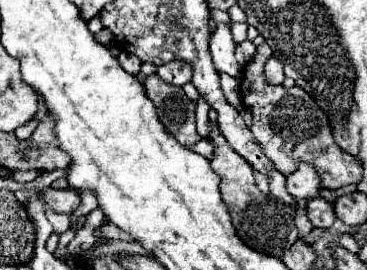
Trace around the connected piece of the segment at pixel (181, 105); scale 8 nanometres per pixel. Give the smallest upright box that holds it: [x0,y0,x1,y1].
[144,74,202,146]

